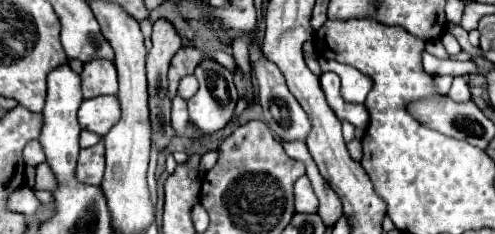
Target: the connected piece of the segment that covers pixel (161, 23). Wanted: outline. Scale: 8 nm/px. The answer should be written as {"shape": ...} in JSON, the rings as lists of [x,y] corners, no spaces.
{"shape":[[[158,19],[154,23],[152,31],[152,49],[146,59],[146,71],[148,71],[148,93],[150,93],[150,119],[152,119],[152,139],[158,143],[158,149],[164,149],[170,139],[174,137],[174,131],[170,127],[170,99],[168,99],[168,65],[174,53],[182,47],[180,35],[174,29],[174,25],[168,19]]]}

